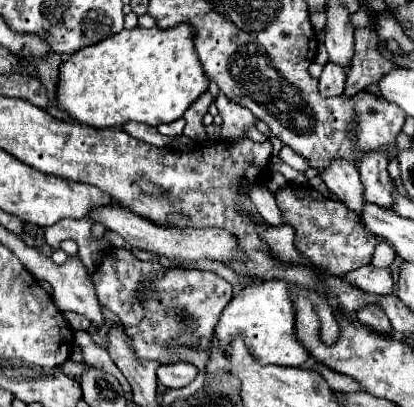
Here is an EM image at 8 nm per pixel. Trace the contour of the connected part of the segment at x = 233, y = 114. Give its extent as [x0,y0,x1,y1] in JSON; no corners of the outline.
[215,91,255,141]

